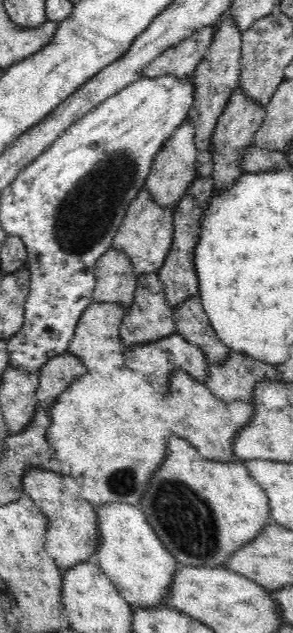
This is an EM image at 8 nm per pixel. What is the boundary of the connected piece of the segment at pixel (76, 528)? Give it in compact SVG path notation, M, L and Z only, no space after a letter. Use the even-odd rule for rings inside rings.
M29 468L22 477L25 495L49 520L49 529L45 535L45 550L63 570L94 560L95 551L99 547L96 510L93 504L77 495L76 484L79 482L73 478L45 468Z

